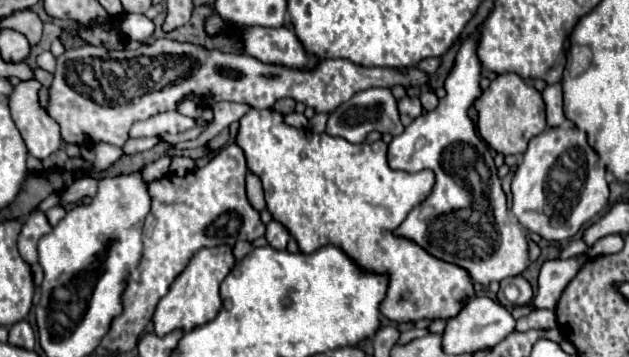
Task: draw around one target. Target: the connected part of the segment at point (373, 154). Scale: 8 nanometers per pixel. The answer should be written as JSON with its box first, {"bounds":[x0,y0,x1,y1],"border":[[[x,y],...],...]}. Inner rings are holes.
{"bounds":[236,108,474,322],"border":[[[252,108],[246,116],[242,116],[236,144],[244,150],[248,170],[262,180],[266,206],[272,218],[290,232],[302,254],[312,254],[322,246],[334,244],[342,248],[360,268],[390,276],[388,294],[380,306],[386,318],[396,322],[416,322],[422,318],[452,318],[460,312],[462,300],[474,296],[470,274],[464,268],[438,260],[416,242],[394,234],[394,230],[404,222],[408,212],[430,196],[434,188],[432,170],[422,170],[416,174],[392,170],[388,166],[388,144],[384,140],[372,144],[350,144],[348,140],[342,140],[338,136],[326,136],[324,132],[314,134],[306,128],[298,130],[288,126],[284,122],[284,116],[274,110]]]}

